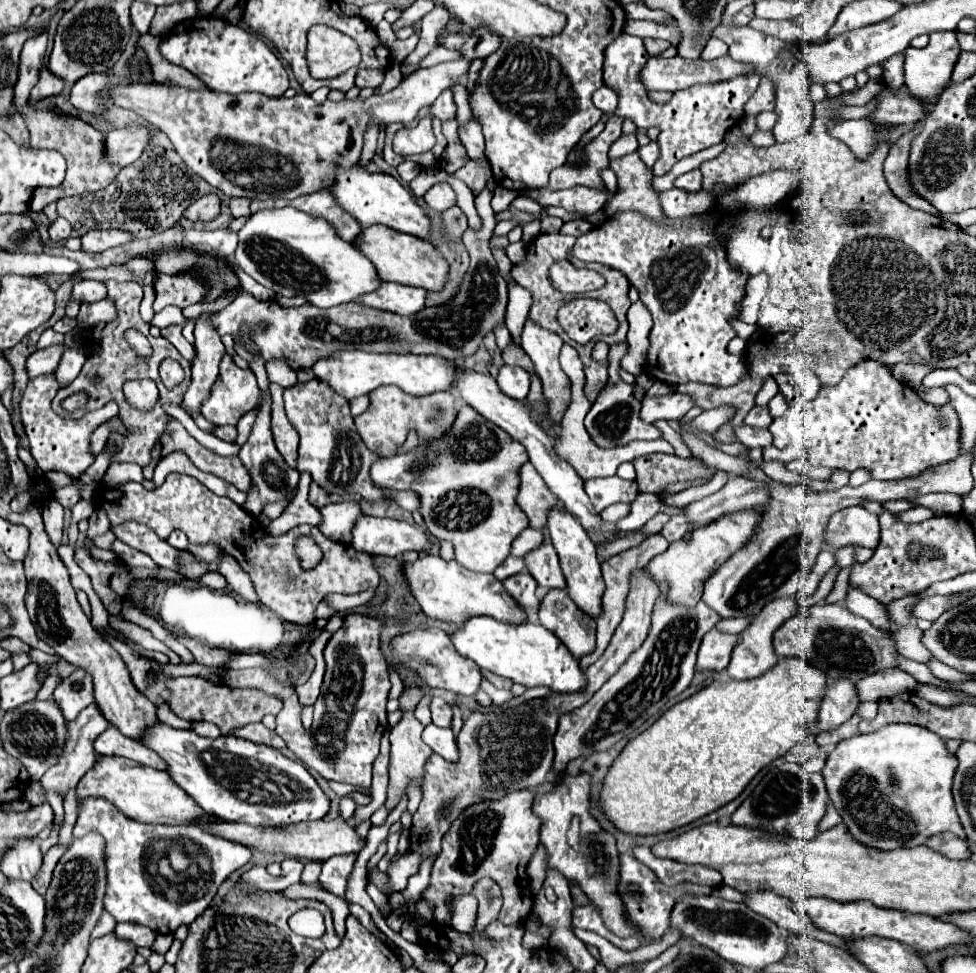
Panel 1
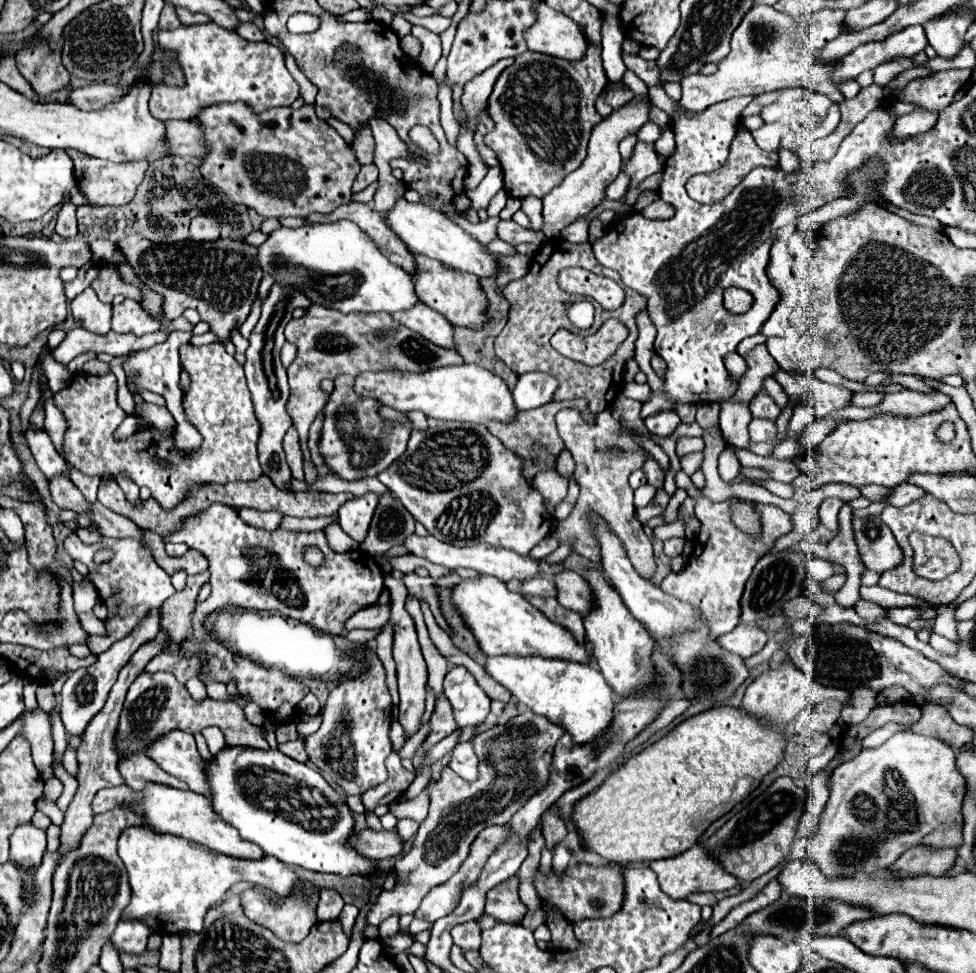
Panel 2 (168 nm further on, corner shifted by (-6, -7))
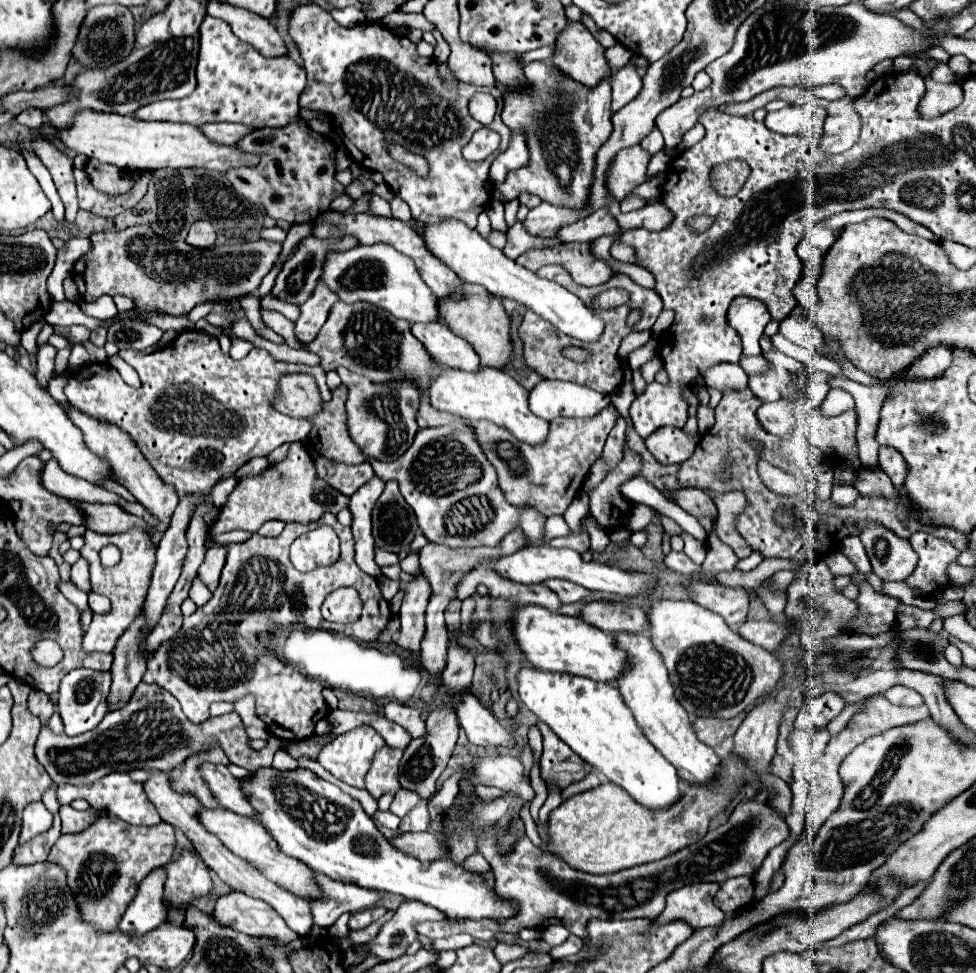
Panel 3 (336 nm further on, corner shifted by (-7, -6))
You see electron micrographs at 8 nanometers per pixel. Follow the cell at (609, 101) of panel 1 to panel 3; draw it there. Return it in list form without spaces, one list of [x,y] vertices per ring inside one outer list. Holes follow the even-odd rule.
[[[635,66],[621,68],[611,78],[611,88],[613,88],[613,104],[611,104],[611,110],[617,112],[619,108],[623,108],[627,102],[631,102],[641,92],[641,78],[637,76]]]

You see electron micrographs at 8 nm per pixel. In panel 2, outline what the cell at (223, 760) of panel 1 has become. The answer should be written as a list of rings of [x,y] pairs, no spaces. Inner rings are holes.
[[[224,747],[216,755],[216,761],[208,763],[208,783],[212,785],[214,811],[224,821],[234,825],[244,839],[260,845],[266,855],[272,855],[282,863],[298,865],[310,871],[334,873],[340,877],[362,875],[368,879],[380,879],[382,871],[378,867],[378,861],[356,853],[356,849],[350,845],[350,837],[354,835],[352,811],[316,769],[272,749],[260,751],[244,747]]]

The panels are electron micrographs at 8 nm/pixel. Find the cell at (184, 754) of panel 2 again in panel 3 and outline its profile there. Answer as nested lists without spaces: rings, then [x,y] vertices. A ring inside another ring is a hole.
[[[201,764],[199,768],[201,778],[209,784],[209,790],[213,792],[213,798],[227,810],[241,814],[241,816],[253,816],[251,804],[245,800],[239,780],[229,774],[229,770],[223,764]]]

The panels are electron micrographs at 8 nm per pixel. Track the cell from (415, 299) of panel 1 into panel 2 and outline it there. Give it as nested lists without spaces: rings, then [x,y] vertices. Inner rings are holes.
[[[420,303],[416,305],[416,309],[400,311],[400,313],[394,313],[392,317],[402,325],[406,325],[408,329],[422,335],[424,339],[428,339],[430,343],[444,349],[456,349],[452,325],[440,313],[436,313],[434,309],[428,309],[428,305]]]

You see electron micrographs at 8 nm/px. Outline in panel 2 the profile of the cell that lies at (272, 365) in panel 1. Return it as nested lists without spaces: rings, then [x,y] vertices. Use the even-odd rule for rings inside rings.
[[[286,342],[280,352],[282,365],[284,365],[285,368],[288,368],[292,361],[294,361],[294,359],[296,358],[296,354],[296,346],[289,342]]]

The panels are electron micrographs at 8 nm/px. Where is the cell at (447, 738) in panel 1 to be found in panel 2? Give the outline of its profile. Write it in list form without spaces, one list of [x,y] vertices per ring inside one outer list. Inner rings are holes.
[[[458,743],[454,747],[454,755],[452,755],[452,761],[450,761],[450,769],[456,771],[460,777],[464,777],[466,781],[476,781],[478,779],[478,757],[472,749],[470,743]]]

